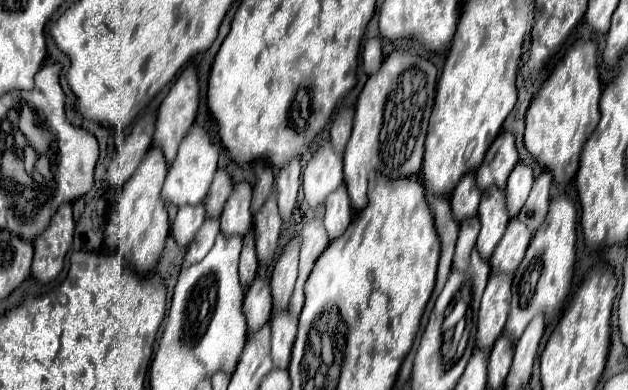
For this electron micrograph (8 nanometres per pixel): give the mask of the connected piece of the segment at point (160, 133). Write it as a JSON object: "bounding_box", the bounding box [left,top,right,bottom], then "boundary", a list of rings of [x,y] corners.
{"bounding_box":[153,67,199,165],"boundary":[[[187,67],[173,83],[167,97],[163,99],[153,135],[153,145],[161,143],[161,149],[169,165],[177,155],[179,143],[183,141],[183,137],[187,135],[189,127],[195,121],[197,103],[199,103],[197,73],[193,67]]]}

